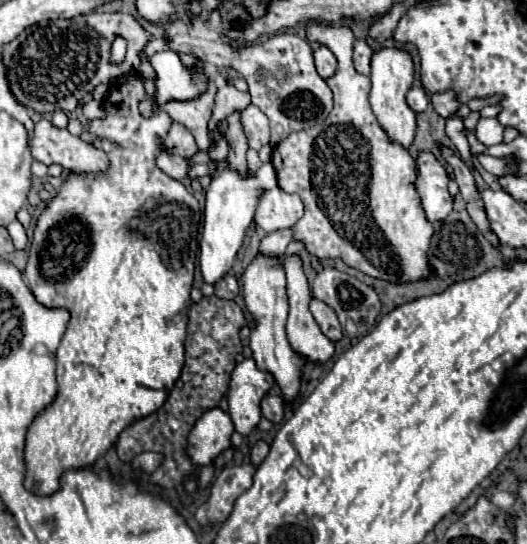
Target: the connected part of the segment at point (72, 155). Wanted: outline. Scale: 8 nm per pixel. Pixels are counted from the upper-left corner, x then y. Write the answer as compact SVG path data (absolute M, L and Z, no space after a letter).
M39 120L31 138L33 160L47 166L59 164L71 172L95 174L109 168L109 158L101 148L83 142L63 128L53 128L49 120Z

